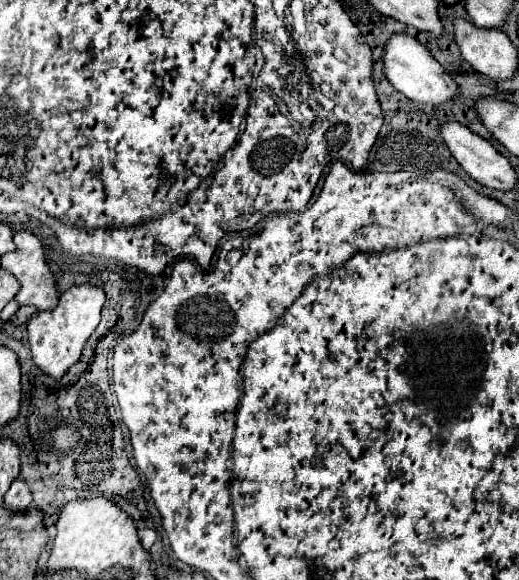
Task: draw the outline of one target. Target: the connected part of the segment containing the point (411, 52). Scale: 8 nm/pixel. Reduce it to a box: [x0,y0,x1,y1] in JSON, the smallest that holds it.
[383,34,457,106]

